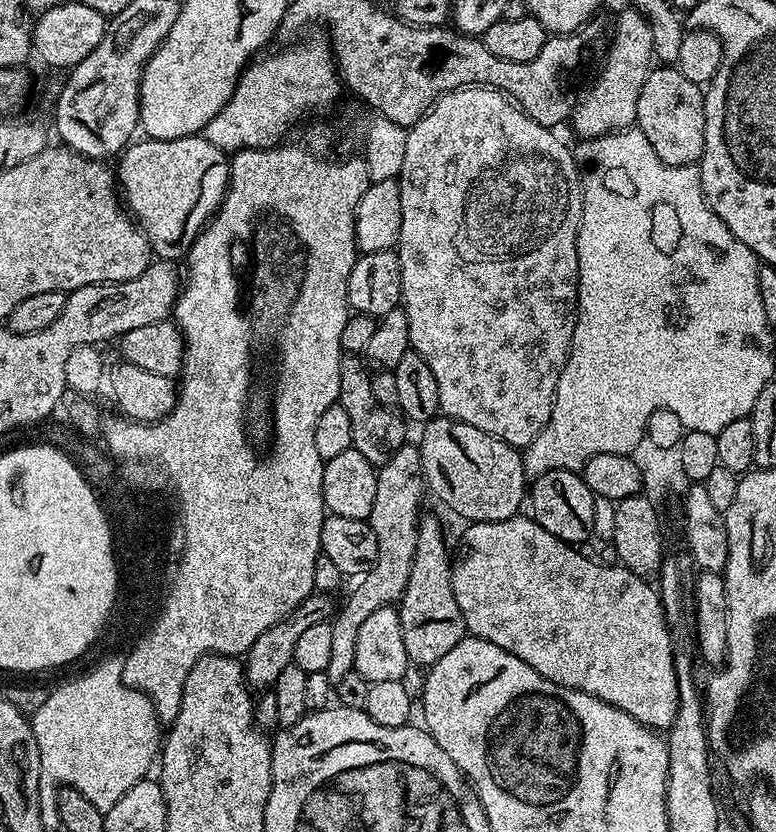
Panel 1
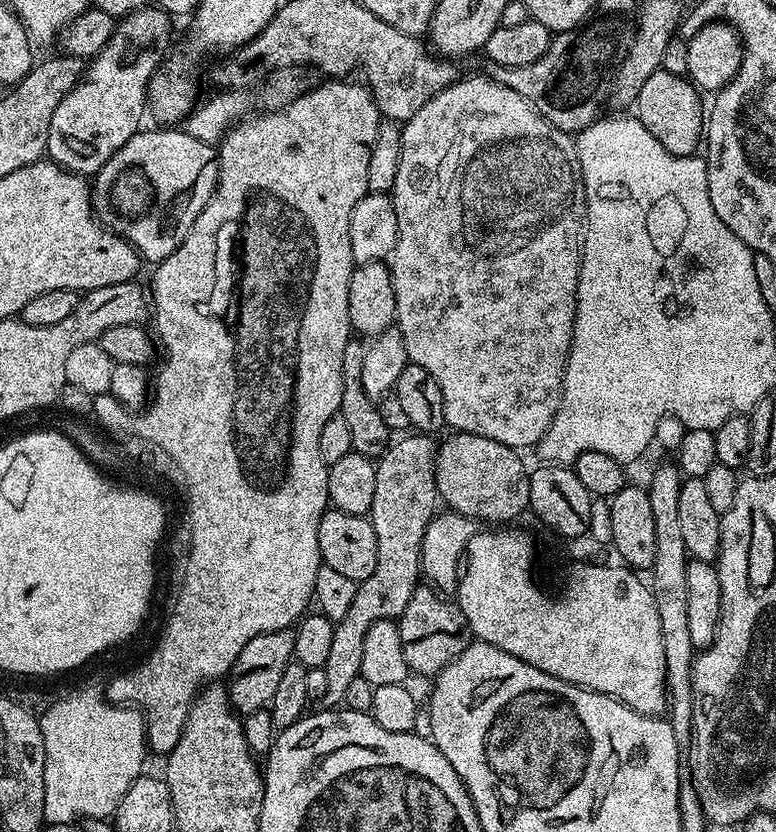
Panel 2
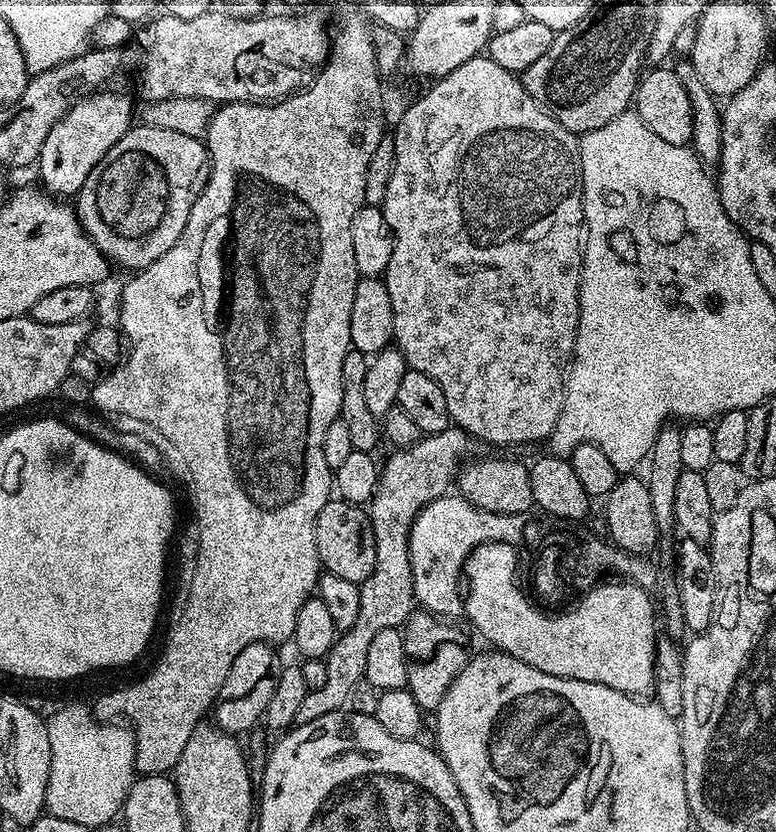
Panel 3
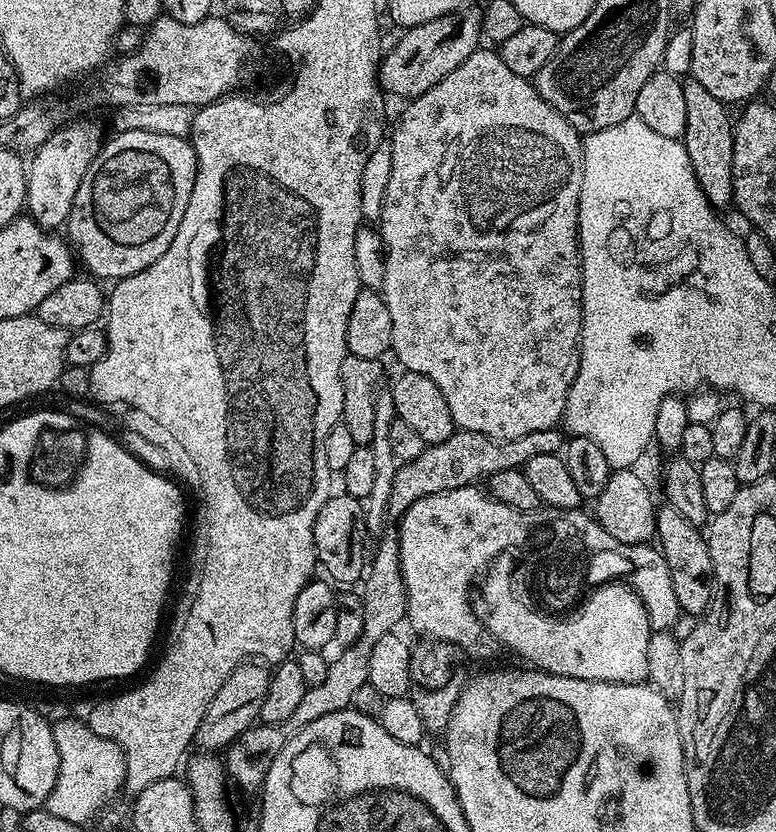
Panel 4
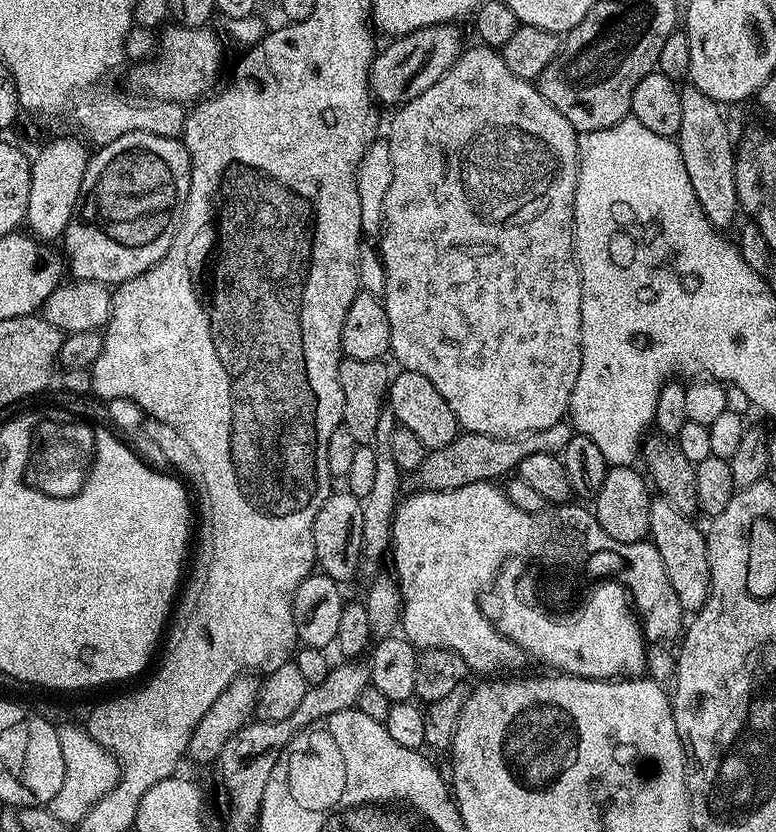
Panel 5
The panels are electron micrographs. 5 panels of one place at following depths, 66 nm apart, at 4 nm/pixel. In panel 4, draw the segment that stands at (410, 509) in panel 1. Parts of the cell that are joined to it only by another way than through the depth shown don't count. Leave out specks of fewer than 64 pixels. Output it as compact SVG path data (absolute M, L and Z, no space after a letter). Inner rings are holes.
M559 427L526 434L517 440L495 440L486 434L457 430L450 438L446 438L446 442L427 445L418 458L401 463L397 467L394 490L390 490L389 517L403 516L407 508L414 506L414 502L430 494L438 494L445 488L466 488L502 470L523 469L524 464L530 462L530 458L538 458L538 454L557 454L565 443L565 433ZM392 530L385 531L384 535L379 537L378 544L380 546L376 553L373 556L371 553L370 563L362 580L364 629L358 642L343 649L339 653L340 660L333 659L329 663L326 678L321 684L309 688L306 694L302 694L302 703L294 709L294 714L290 714L290 718L286 718L284 724L257 723L247 728L223 753L226 775L229 781L235 787L237 784L242 791L259 793L274 758L288 745L288 741L295 738L306 726L310 726L310 722L318 722L318 718L326 718L326 714L345 711L351 705L354 693L368 683L370 650L374 650L374 642L378 642L378 638L395 633L399 629L396 627L405 619L408 599L400 565L399 535Z

